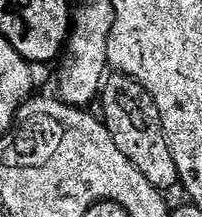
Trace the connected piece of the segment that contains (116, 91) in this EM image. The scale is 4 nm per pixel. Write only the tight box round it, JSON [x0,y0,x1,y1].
[100,73,179,192]

